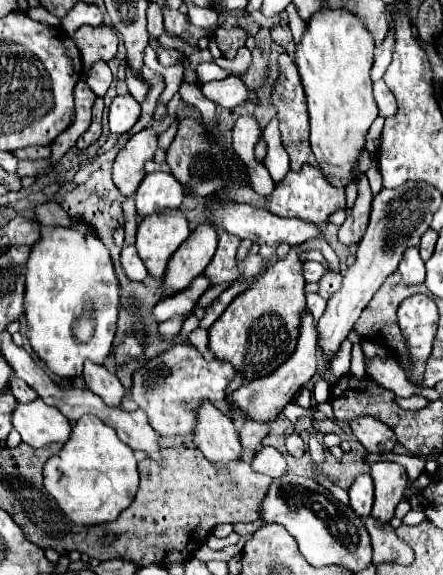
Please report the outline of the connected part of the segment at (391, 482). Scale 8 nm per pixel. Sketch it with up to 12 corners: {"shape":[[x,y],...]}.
{"shape":[[376,462],[372,516],[390,522],[408,482],[406,468]]}

